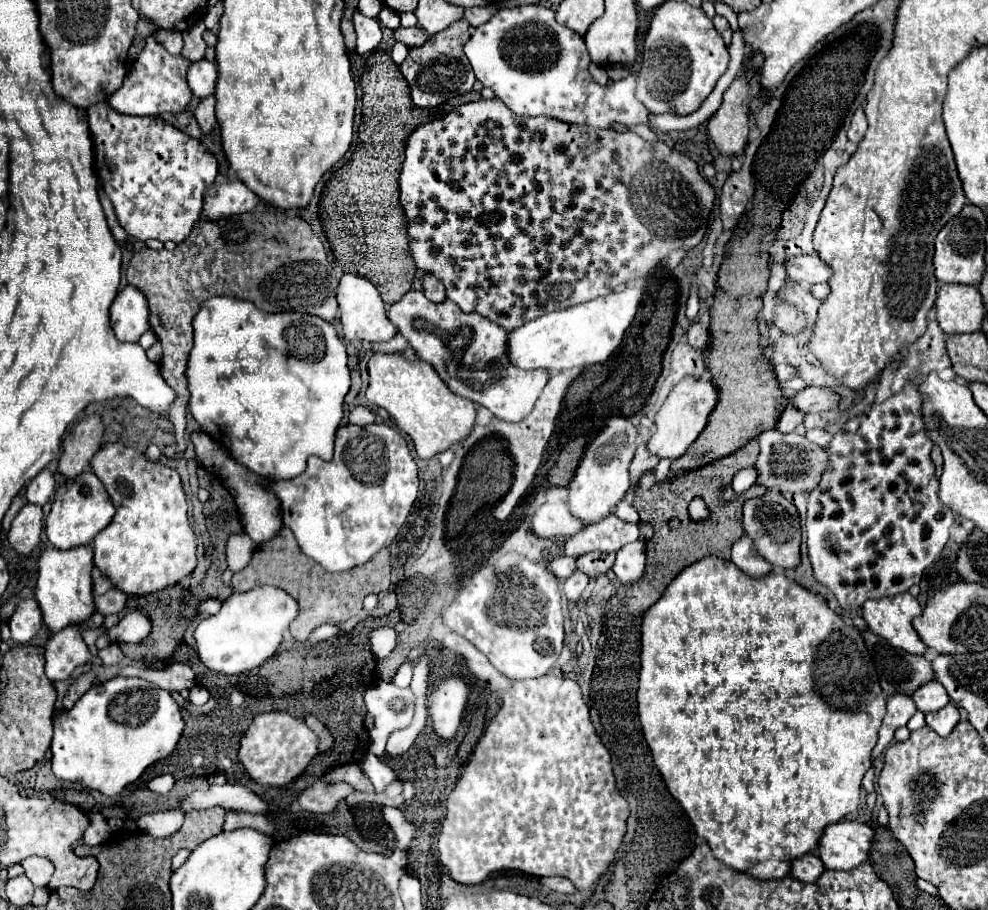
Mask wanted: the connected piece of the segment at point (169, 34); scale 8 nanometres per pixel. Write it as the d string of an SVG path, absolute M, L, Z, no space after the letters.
M157 31L155 33L157 41L173 55L179 55L181 53L181 47L183 47L183 37L179 31Z

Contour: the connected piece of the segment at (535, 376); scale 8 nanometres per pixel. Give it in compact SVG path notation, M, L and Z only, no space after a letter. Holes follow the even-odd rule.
M411 289L401 301L391 305L387 317L409 341L415 355L433 365L437 375L455 395L487 407L499 419L521 421L527 417L549 381L549 373L543 369L523 371L509 365L509 359L505 357L505 341L509 335L507 329L501 329L501 325L495 325L479 313L463 313L461 307L449 299L443 303L433 303L423 297L423 291ZM477 369L485 369L485 375L471 375Z

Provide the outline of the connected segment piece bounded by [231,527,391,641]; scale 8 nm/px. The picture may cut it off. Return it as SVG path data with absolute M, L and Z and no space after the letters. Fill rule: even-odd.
M283 527L279 535L275 535L273 539L265 541L263 545L259 545L255 549L251 563L243 571L233 575L231 585L235 591L249 591L259 585L275 585L275 587L285 589L289 595L293 595L301 607L301 613L289 627L289 631L297 641L305 641L309 637L309 633L315 627L319 627L321 623L325 623L325 621L335 623L337 611L339 611L339 623L347 621L347 619L355 617L357 613L361 613L363 599L369 593L387 591L391 585L389 561L391 561L389 549L381 549L365 565L357 565L357 569L349 569L345 573L325 573L321 569L321 565L317 565L311 557L305 557L305 553L301 553L301 547L297 545L293 533L287 527ZM337 601L339 601L339 609L335 609Z

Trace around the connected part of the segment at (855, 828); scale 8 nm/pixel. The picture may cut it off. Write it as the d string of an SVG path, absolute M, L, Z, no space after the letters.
M839 821L825 829L819 841L819 857L825 869L849 871L867 861L875 829L861 821Z

